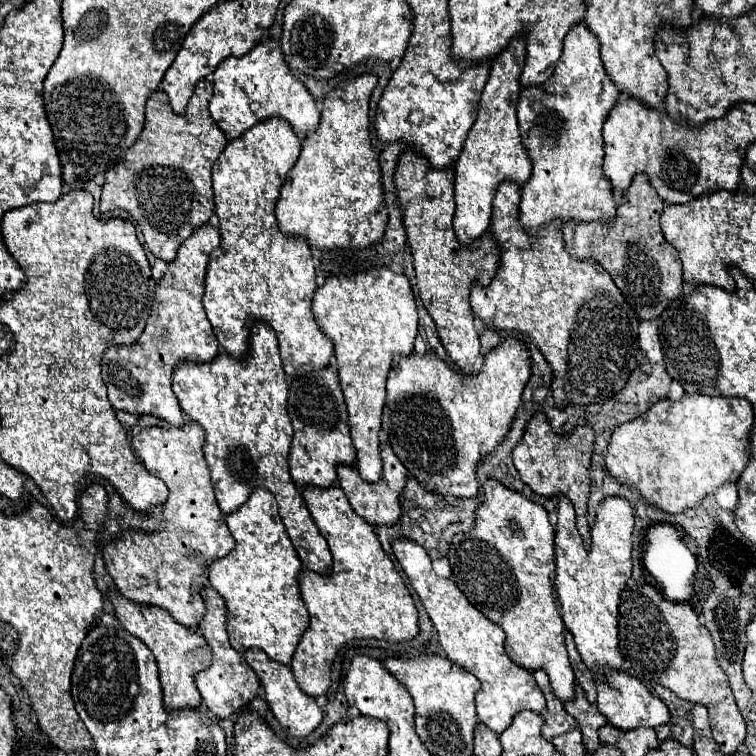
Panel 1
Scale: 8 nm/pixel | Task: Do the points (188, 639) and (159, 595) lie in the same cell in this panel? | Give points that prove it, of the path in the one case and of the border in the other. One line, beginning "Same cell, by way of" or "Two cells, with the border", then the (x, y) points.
Two cells, with the border (116, 591), (122, 597), (138, 605), (156, 606), (160, 607), (160, 609), (165, 609), (180, 625), (188, 629), (199, 630)

